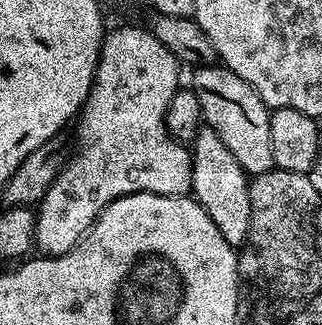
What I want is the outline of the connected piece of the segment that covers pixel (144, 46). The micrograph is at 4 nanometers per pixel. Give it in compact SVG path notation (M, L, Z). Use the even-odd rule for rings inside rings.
M123 25L120 29L113 30L112 33L110 30L110 32L104 36L91 90L87 96L86 103L83 104L83 108L80 109L77 114L79 126L75 129L75 154L73 154L72 157L70 154L70 156L64 160L62 171L57 175L57 179L53 179L49 191L45 191L45 195L40 199L37 212L35 213L34 248L38 250L42 256L56 257L57 255L65 255L90 231L91 225L101 215L103 208L111 201L121 199L125 195L133 195L134 193L156 193L157 195L177 195L181 197L191 193L191 180L193 179L191 150L184 142L175 140L165 128L167 108L173 99L173 95L181 87L179 69L181 70L180 62L176 61L174 55L151 34L150 28L143 27L143 29L138 29L135 25Z

